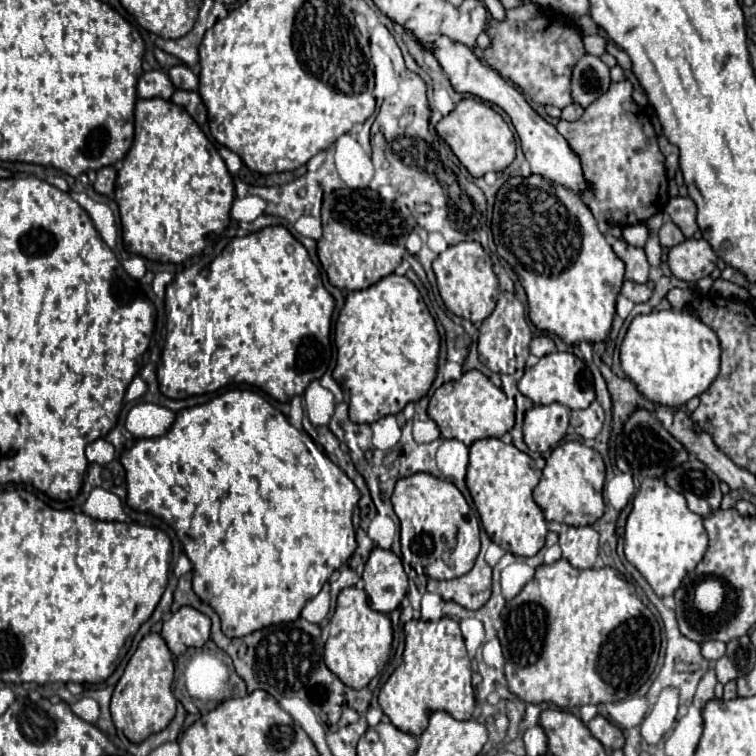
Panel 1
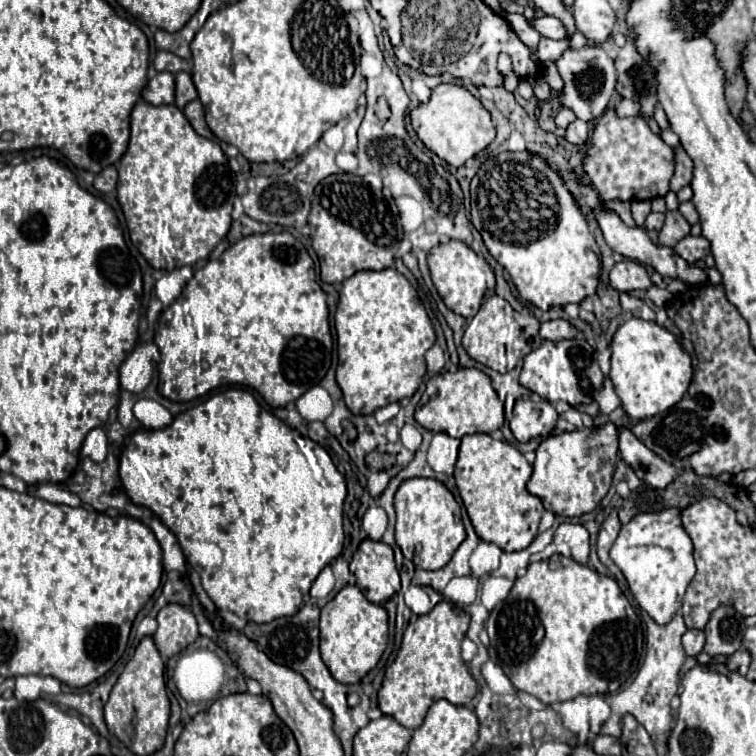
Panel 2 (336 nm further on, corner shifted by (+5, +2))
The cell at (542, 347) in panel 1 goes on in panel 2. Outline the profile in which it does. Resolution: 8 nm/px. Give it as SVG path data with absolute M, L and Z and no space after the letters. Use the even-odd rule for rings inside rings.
M553 319L541 325L543 339L573 339L579 335L579 329L565 319Z

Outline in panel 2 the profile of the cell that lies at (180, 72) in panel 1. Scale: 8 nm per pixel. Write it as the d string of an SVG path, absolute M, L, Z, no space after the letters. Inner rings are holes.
M177 73L175 75L175 105L179 109L185 109L185 105L193 99L197 99L197 89L193 85L193 79L189 73Z

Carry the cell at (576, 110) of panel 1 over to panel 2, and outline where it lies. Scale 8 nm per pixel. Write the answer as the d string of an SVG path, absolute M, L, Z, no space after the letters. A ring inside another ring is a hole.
M577 119L577 121L573 121L567 127L567 141L569 143L573 143L573 145L585 145L587 137L589 137L589 127L587 127L585 121Z

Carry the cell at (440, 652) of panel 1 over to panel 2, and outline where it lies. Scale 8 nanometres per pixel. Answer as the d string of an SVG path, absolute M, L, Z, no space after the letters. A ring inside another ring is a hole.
M439 601L429 613L411 621L395 661L385 671L379 689L379 709L397 719L403 727L417 729L431 703L437 699L447 699L453 705L469 705L479 687L471 677L467 663L461 659L461 641L467 629L469 615L449 601Z

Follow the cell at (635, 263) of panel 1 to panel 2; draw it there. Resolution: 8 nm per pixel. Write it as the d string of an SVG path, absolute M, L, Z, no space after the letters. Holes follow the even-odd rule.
M621 261L615 263L615 267L609 273L609 285L617 289L619 293L627 293L633 289L649 289L653 283L649 279L649 273L635 261Z

